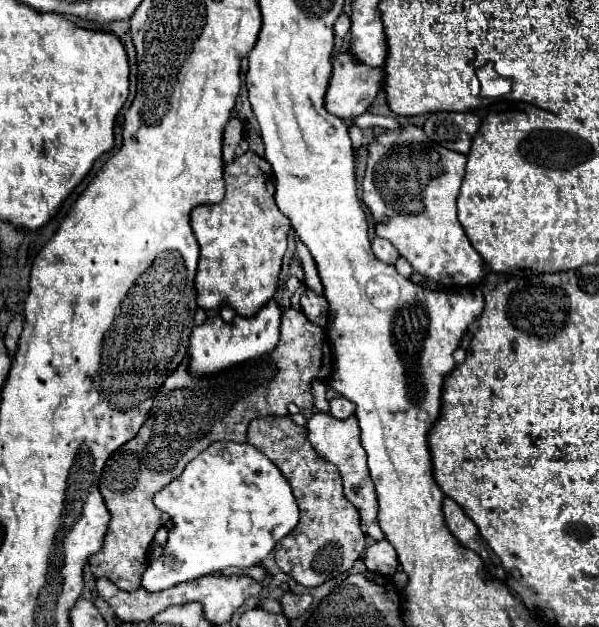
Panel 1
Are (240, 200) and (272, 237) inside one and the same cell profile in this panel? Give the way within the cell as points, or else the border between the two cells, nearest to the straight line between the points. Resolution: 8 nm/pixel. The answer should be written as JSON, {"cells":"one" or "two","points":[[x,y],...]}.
{"cells":"one","points":[[270,235]]}

